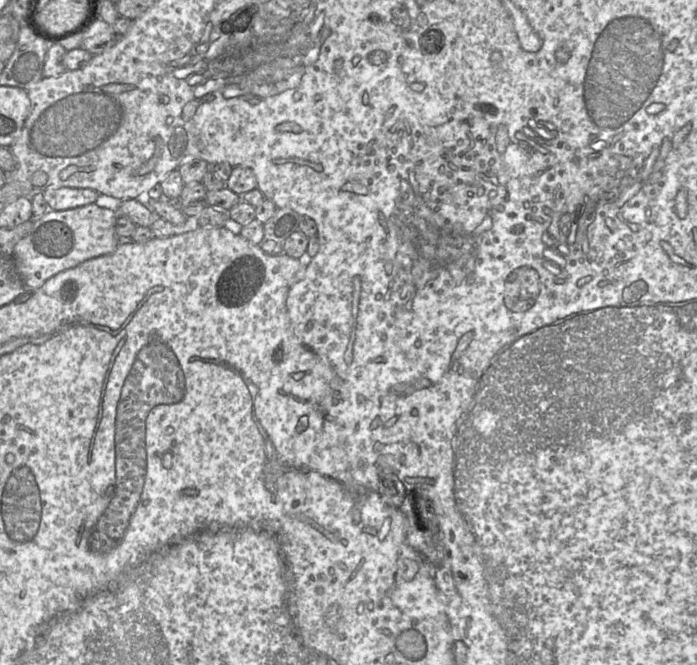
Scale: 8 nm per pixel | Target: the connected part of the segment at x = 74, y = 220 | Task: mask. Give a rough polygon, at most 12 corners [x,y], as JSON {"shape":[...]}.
{"shape":[[49,210],[14,247],[27,290],[120,244],[117,212]]}

